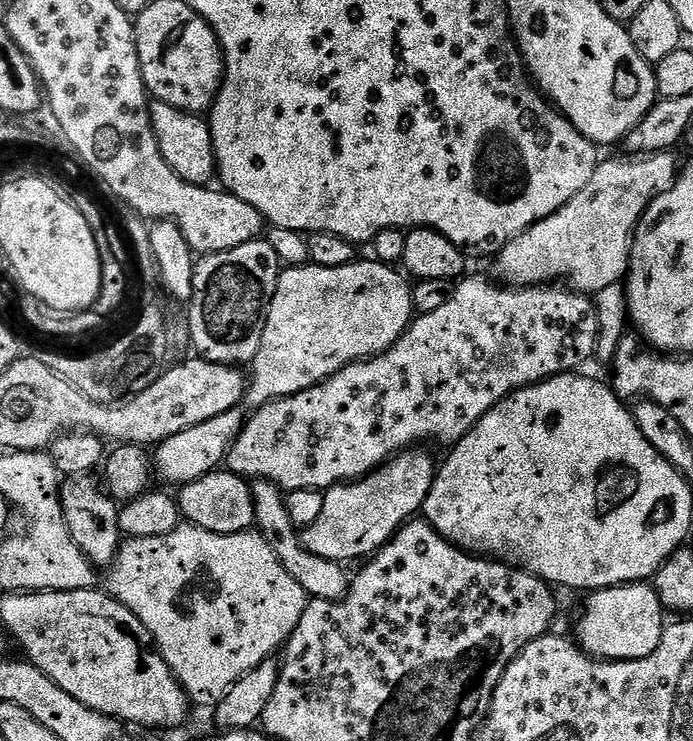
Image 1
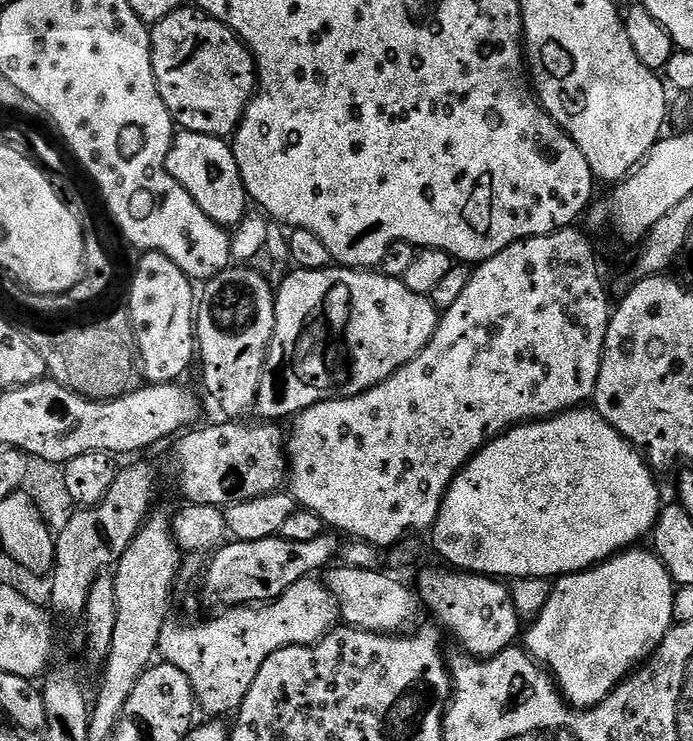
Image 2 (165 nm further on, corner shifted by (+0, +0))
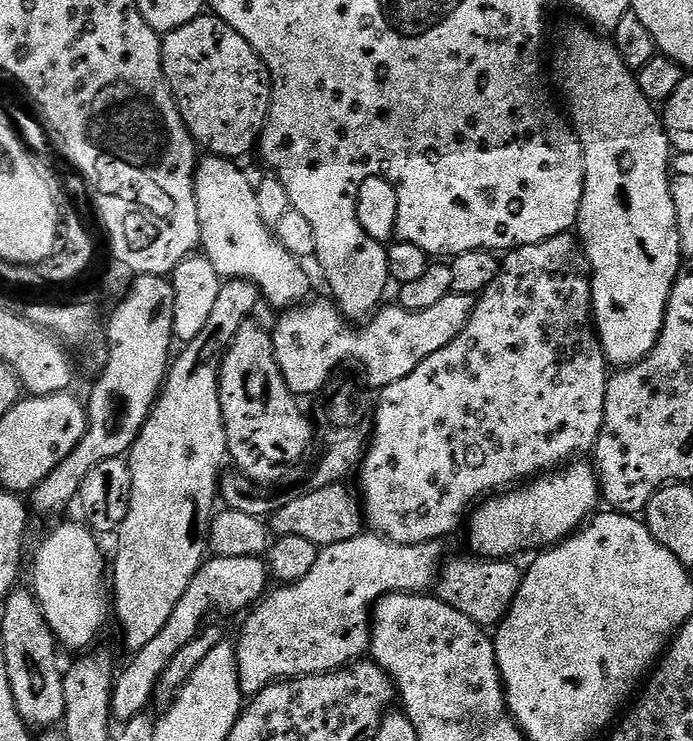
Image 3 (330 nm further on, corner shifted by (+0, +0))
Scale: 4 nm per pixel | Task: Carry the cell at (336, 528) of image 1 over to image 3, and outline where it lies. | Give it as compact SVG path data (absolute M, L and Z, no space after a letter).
M212 556L205 559L199 570L194 574L186 594L174 606L174 614L170 614L170 622L156 635L142 650L131 653L128 665L118 672L115 683L112 685L112 712L111 719L118 722L127 722L141 715L148 703L153 703L156 683L164 673L164 667L196 637L205 623L204 615L207 612L240 612L251 609L269 591L270 573L268 565L261 557L247 556L246 558L222 558Z

